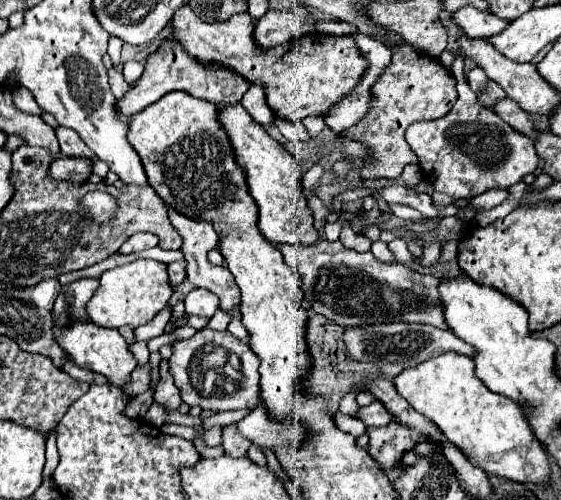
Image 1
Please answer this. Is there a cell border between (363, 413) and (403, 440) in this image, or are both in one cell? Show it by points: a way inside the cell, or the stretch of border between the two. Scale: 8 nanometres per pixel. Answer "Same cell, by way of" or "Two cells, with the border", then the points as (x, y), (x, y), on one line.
Two cells, with the border (367, 428), (386, 427), (386, 425), (389, 425), (393, 420), (395, 420)

